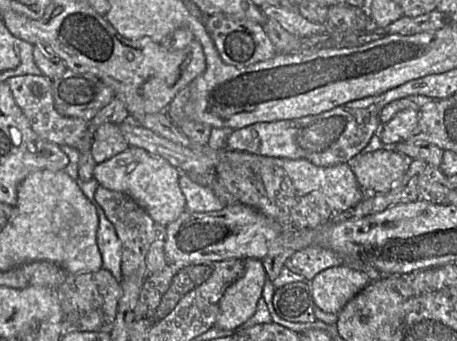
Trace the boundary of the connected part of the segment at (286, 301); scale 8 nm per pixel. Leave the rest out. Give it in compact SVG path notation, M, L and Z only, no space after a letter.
M293 282L274 290L271 306L281 319L291 322L316 320L310 282Z

